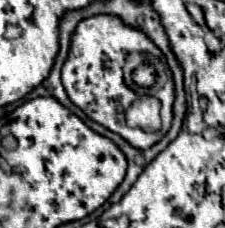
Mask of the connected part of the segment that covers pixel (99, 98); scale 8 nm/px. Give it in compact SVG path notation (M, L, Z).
M94 16L94 18L82 20L78 24L72 40L74 42L70 46L68 60L62 68L62 84L68 92L68 96L72 98L72 102L82 112L86 112L94 122L98 122L98 124L106 126L108 130L120 134L134 148L146 150L152 144L156 144L172 124L172 102L174 102L172 76L166 68L166 78L162 82L162 88L154 94L162 102L162 126L164 128L160 132L144 132L142 128L130 128L126 124L126 118L124 118L126 110L138 98L138 94L132 88L126 86L122 68L124 68L128 54L134 52L134 50L148 52L148 54L160 54L160 50L156 50L156 46L152 46L152 42L148 42L148 38L142 32L124 26L120 22L120 18L116 18L116 16Z

